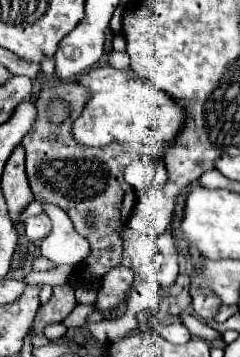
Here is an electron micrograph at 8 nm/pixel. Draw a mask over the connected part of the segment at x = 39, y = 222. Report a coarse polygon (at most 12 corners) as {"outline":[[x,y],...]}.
{"outline":[[46,214],[24,222],[30,240],[42,240],[52,230]]}

